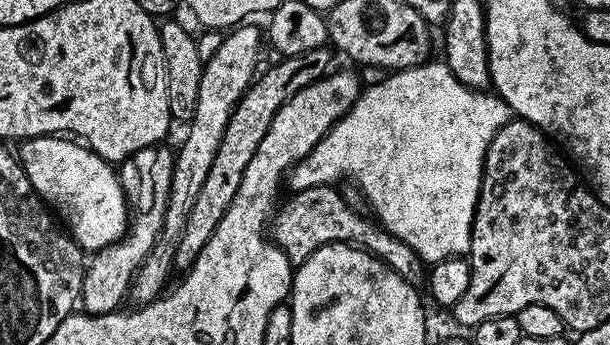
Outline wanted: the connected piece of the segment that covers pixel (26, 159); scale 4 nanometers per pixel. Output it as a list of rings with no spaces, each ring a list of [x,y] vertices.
[[[64,135],[25,137],[19,145],[18,156],[21,167],[26,171],[26,179],[30,179],[40,200],[59,218],[63,228],[81,249],[85,251],[104,249],[124,236],[130,220],[128,201],[124,198],[117,170],[109,162],[103,161],[93,149],[79,140],[69,139]]]

